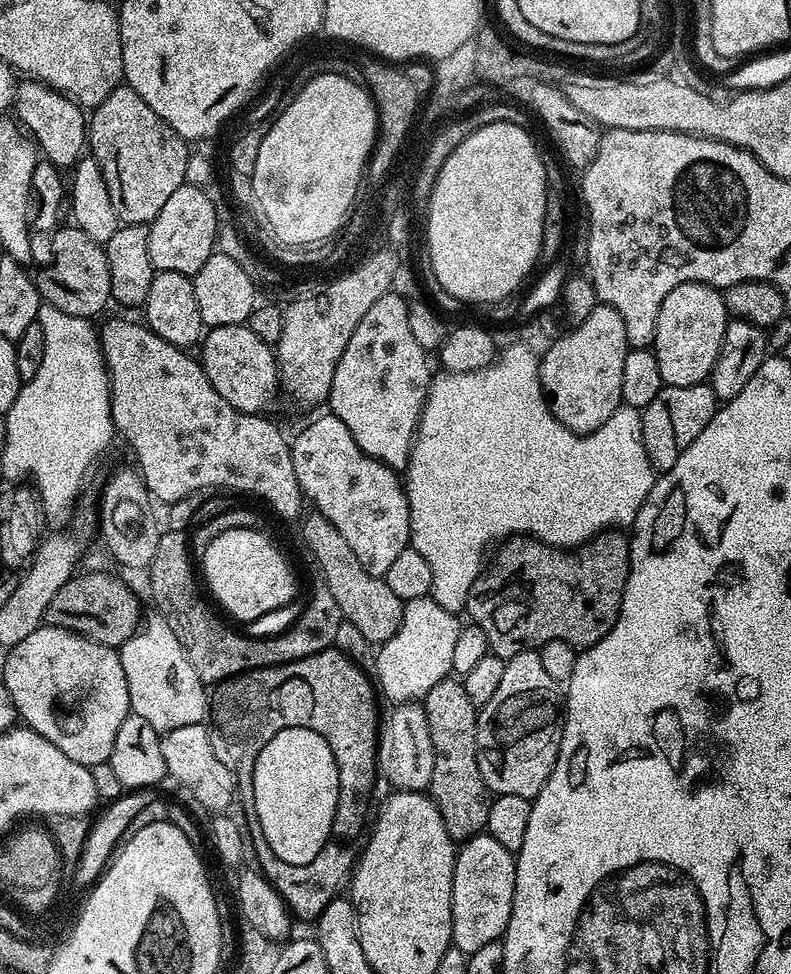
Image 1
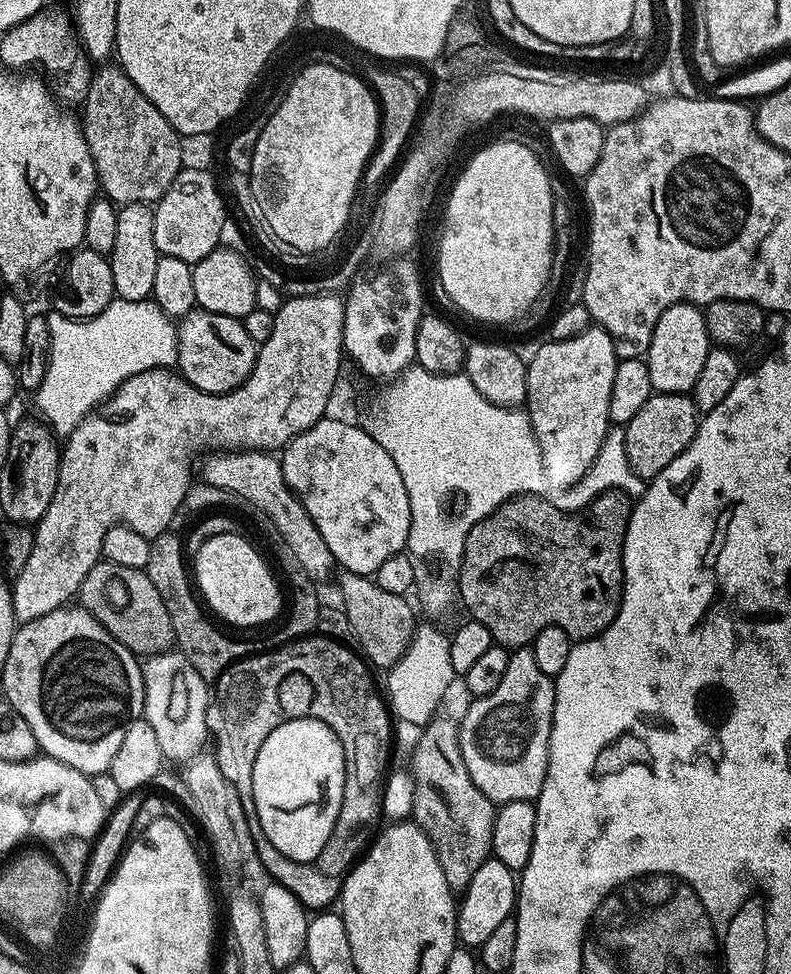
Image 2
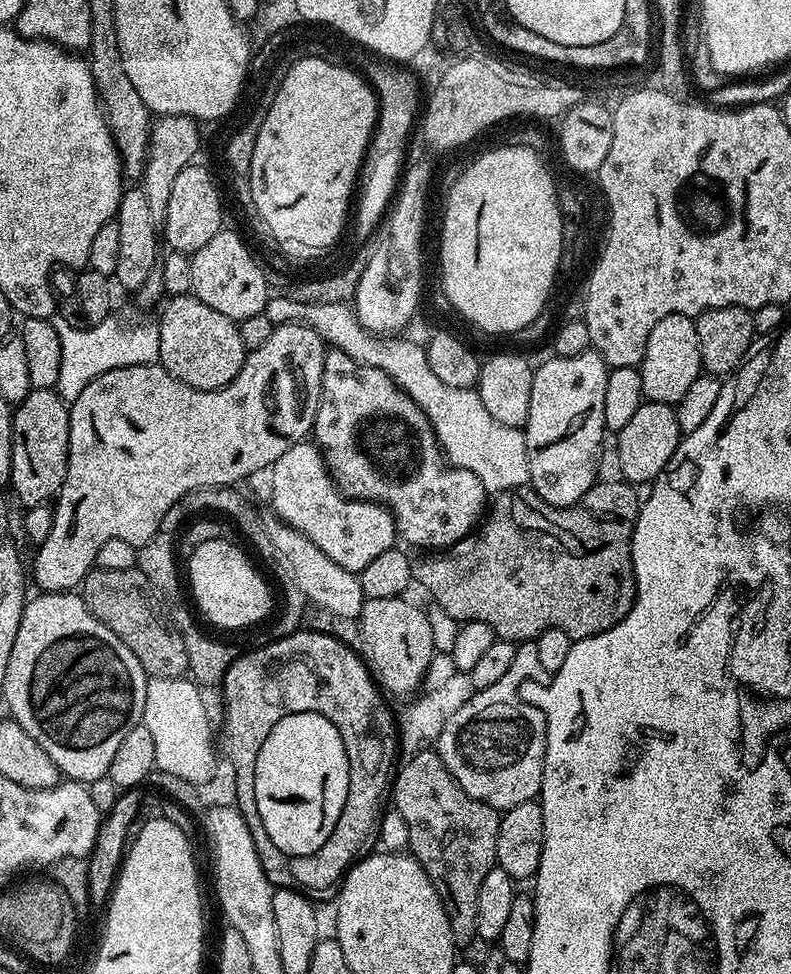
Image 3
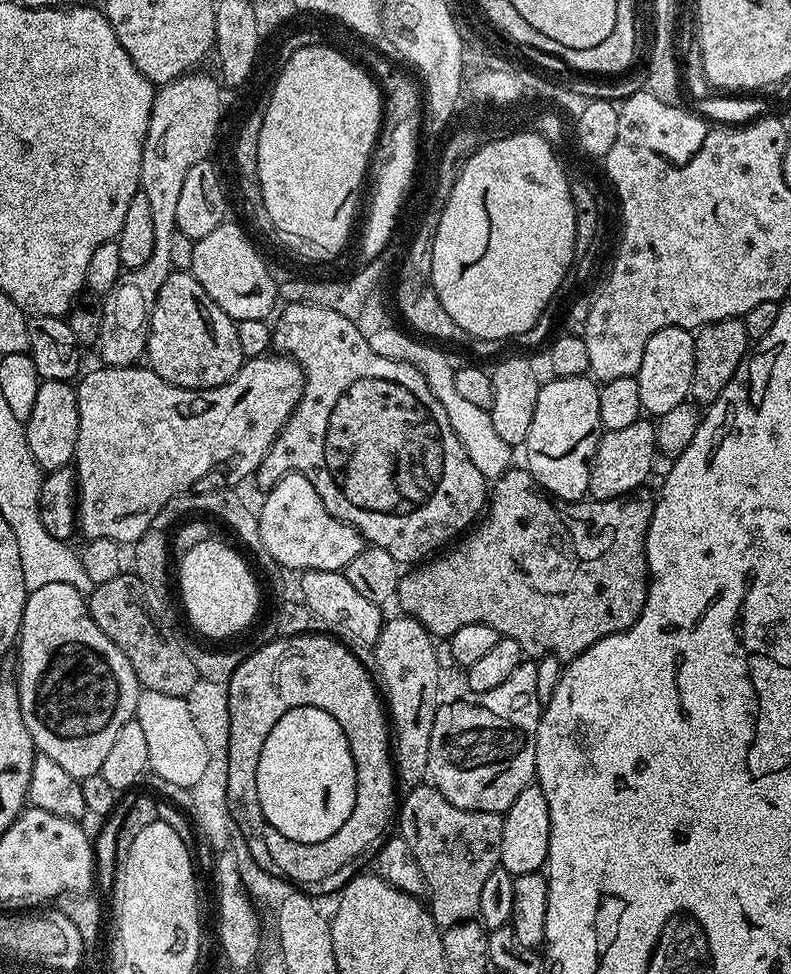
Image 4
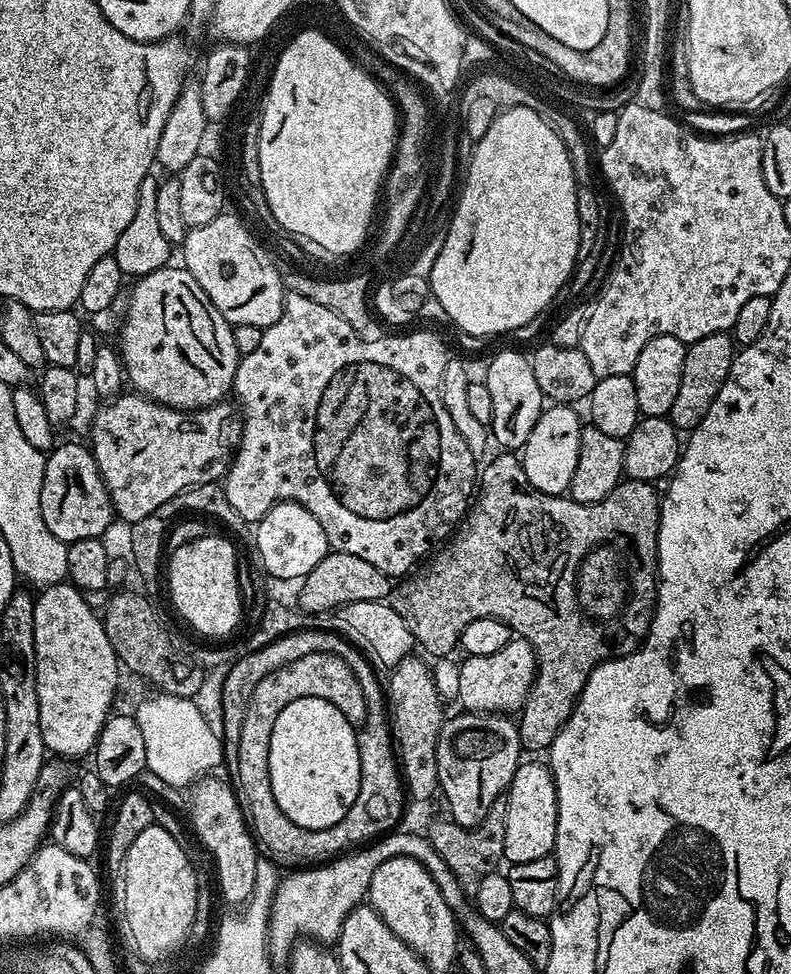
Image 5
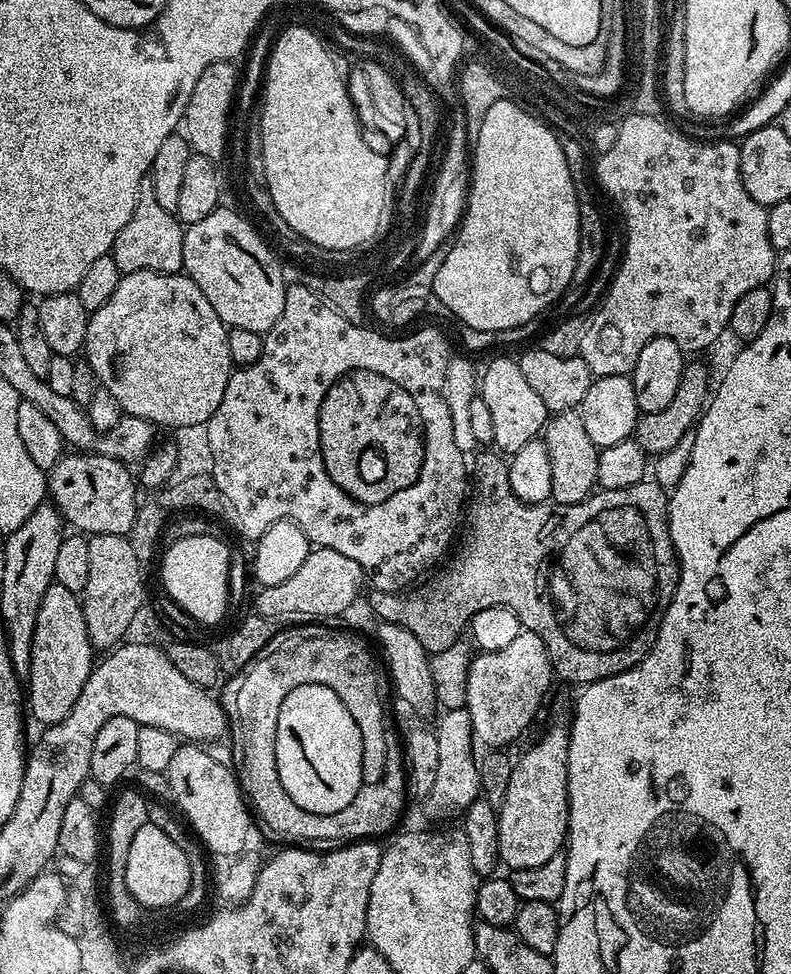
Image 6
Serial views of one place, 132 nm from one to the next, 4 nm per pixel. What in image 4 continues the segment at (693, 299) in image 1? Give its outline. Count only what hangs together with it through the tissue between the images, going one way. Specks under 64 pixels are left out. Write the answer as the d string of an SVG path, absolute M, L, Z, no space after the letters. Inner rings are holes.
M663 328L646 342L646 350L642 350L642 366L637 370L635 377L638 382L640 407L649 417L659 418L670 414L674 406L689 399L696 365L695 345L695 335L687 328Z

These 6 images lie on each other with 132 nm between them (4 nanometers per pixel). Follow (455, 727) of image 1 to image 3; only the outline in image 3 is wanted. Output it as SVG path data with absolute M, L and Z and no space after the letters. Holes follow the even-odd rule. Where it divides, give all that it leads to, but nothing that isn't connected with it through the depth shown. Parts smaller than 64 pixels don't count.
M435 750L418 751L401 764L391 781L390 800L394 811L406 821L406 830L410 830L408 848L422 870L426 870L434 890L438 890L446 918L450 918L453 937L460 942L473 939L478 918L478 889L482 878L497 867L501 813L486 802L478 802L478 798L470 798L450 770L446 770Z

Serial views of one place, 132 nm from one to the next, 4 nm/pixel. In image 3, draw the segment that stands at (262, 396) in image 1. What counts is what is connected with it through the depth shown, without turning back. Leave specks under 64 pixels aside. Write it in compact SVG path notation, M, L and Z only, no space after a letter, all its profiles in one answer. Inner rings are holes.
M194 294L174 296L163 305L164 313L158 316L160 326L160 359L171 376L178 378L191 388L210 391L225 388L242 370L244 365L244 343L240 337L237 321L218 314L206 302Z

